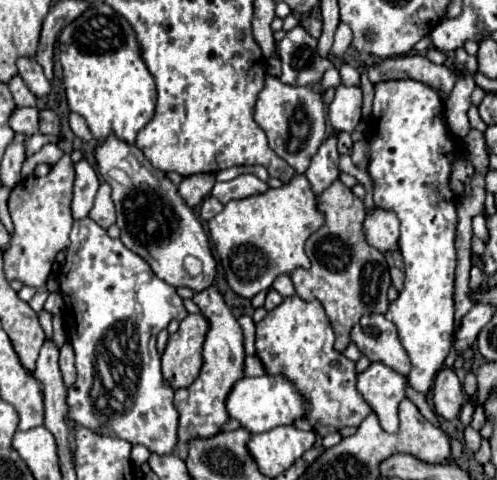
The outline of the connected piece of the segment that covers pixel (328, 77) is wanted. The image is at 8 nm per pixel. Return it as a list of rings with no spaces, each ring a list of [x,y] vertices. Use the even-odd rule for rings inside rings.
[[[330,68],[322,76],[322,88],[328,90],[328,88],[336,88],[336,86],[340,86],[340,74],[336,68]]]

